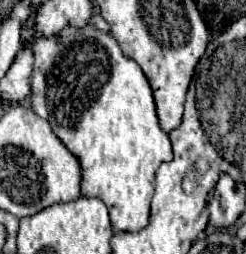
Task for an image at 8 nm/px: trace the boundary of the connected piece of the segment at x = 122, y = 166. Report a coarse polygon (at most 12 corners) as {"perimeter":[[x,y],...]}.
{"perimeter":[[96,29],[22,39],[32,109],[116,231],[172,161],[140,65]]}

